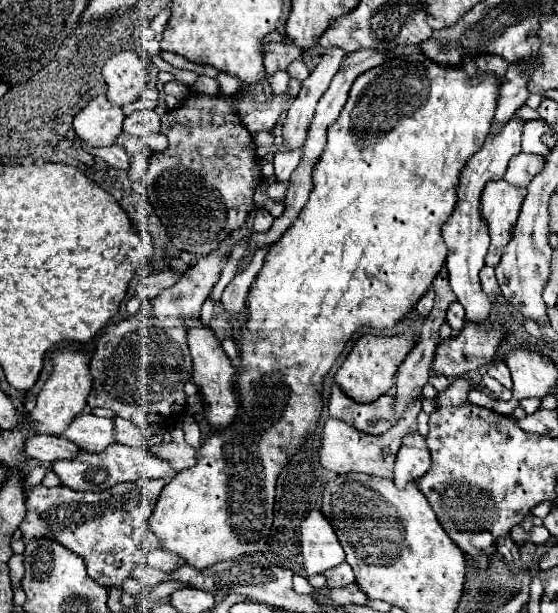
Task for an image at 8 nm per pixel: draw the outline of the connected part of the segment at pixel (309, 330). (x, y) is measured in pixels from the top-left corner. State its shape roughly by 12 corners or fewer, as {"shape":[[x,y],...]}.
{"shape":[[359,75],[243,327],[241,413],[149,519],[265,549],[361,327],[429,289],[501,81]]}

